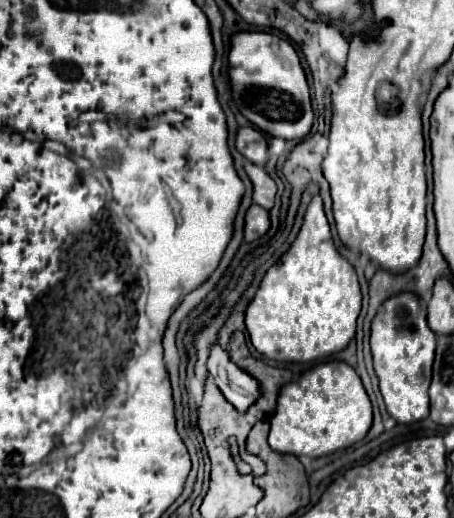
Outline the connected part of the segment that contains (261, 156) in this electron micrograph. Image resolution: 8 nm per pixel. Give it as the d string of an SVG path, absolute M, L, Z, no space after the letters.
M238 128L236 148L250 162L264 166L268 162L268 138L256 128Z

